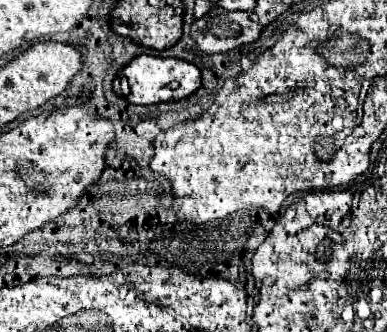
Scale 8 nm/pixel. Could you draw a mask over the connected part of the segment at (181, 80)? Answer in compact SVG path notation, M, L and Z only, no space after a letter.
M140 54L134 56L114 78L114 92L120 96L120 82L118 78L126 76L130 82L130 94L126 100L130 104L158 104L158 102L168 102L168 100L178 100L190 96L198 86L200 86L200 70L194 64L186 64L184 60L178 58L158 58L158 56L148 56Z

